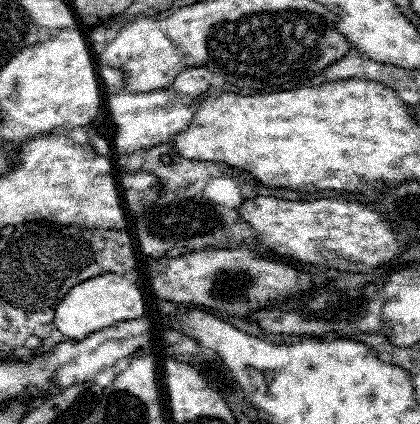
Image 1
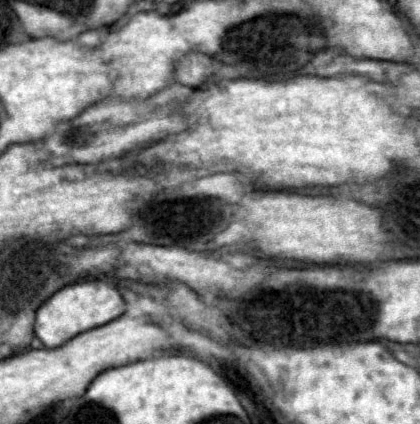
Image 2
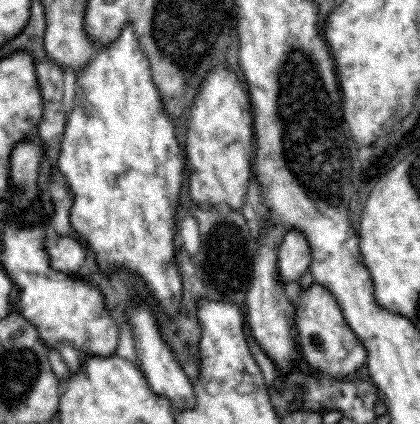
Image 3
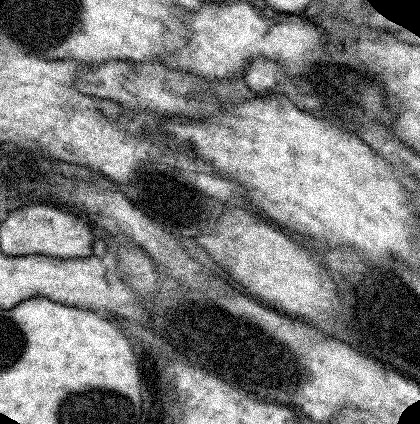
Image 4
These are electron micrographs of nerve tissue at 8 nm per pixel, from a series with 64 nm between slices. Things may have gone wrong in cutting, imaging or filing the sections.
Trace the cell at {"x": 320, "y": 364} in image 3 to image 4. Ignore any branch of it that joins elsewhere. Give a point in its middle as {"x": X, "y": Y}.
{"x": 41, "y": 228}

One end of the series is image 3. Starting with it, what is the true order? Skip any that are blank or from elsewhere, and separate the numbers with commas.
3, 4, 2, 1

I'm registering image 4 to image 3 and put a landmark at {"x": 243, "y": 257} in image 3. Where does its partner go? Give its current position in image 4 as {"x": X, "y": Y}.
{"x": 154, "y": 213}

